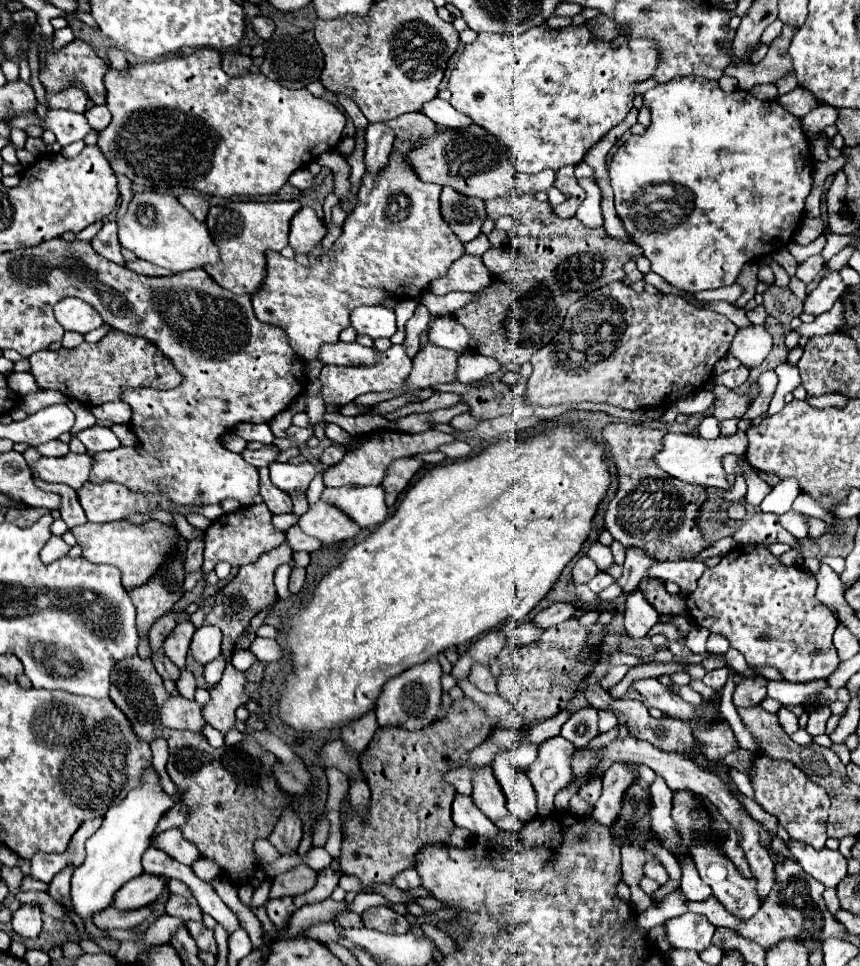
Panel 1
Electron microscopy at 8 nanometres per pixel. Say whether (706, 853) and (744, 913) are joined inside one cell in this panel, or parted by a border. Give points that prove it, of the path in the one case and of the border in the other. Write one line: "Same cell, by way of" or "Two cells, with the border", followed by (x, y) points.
Same cell, by way of (729, 866), (743, 883), (751, 901)

